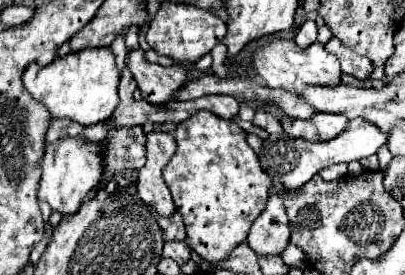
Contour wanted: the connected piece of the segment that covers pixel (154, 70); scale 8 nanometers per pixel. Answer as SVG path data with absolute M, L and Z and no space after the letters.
M142 49L128 53L128 67L138 83L138 89L142 91L142 97L152 105L166 105L176 101L174 93L188 83L186 67L162 67L156 63L148 63Z

